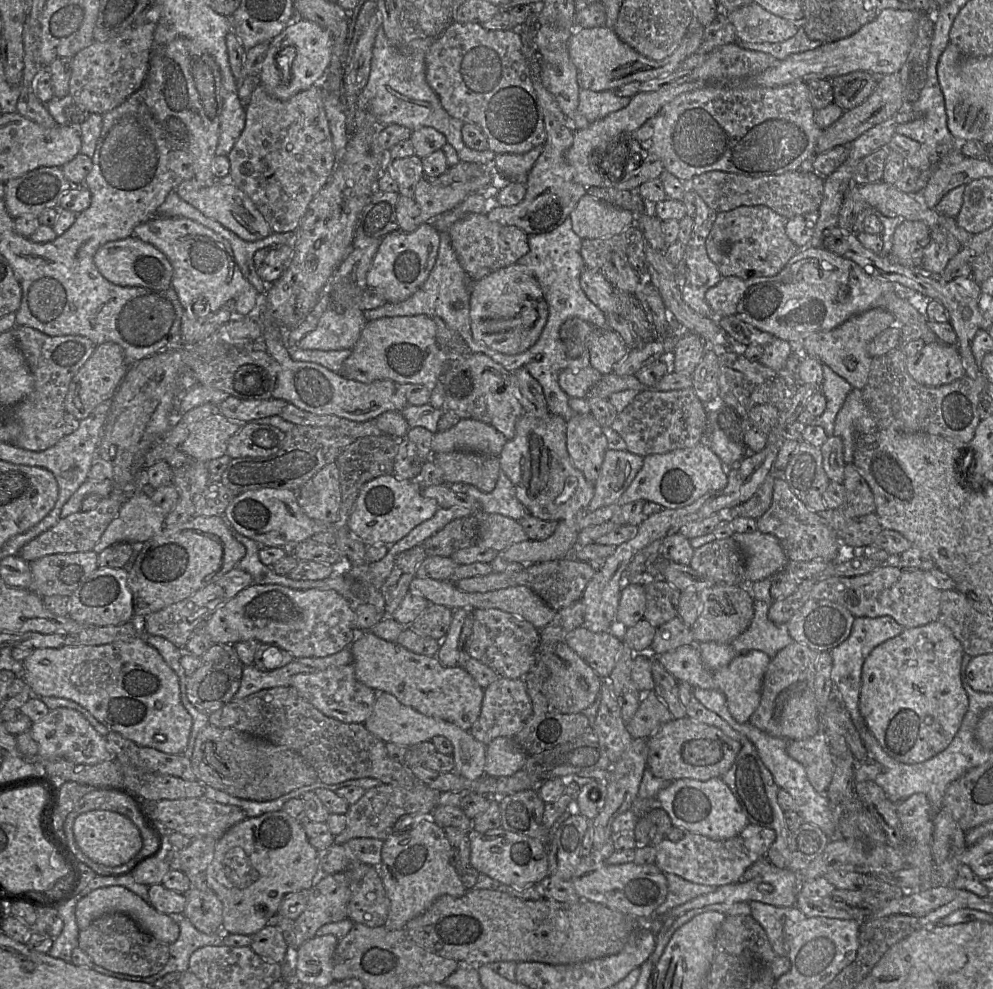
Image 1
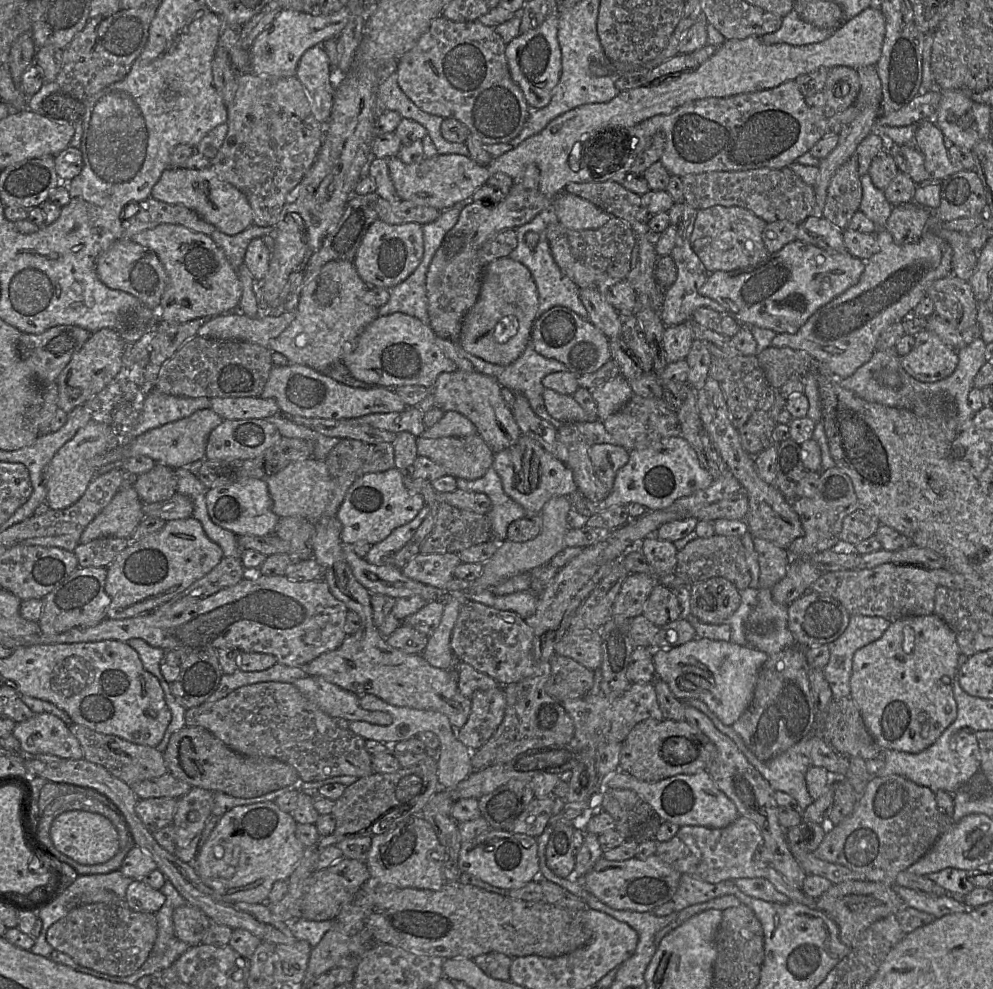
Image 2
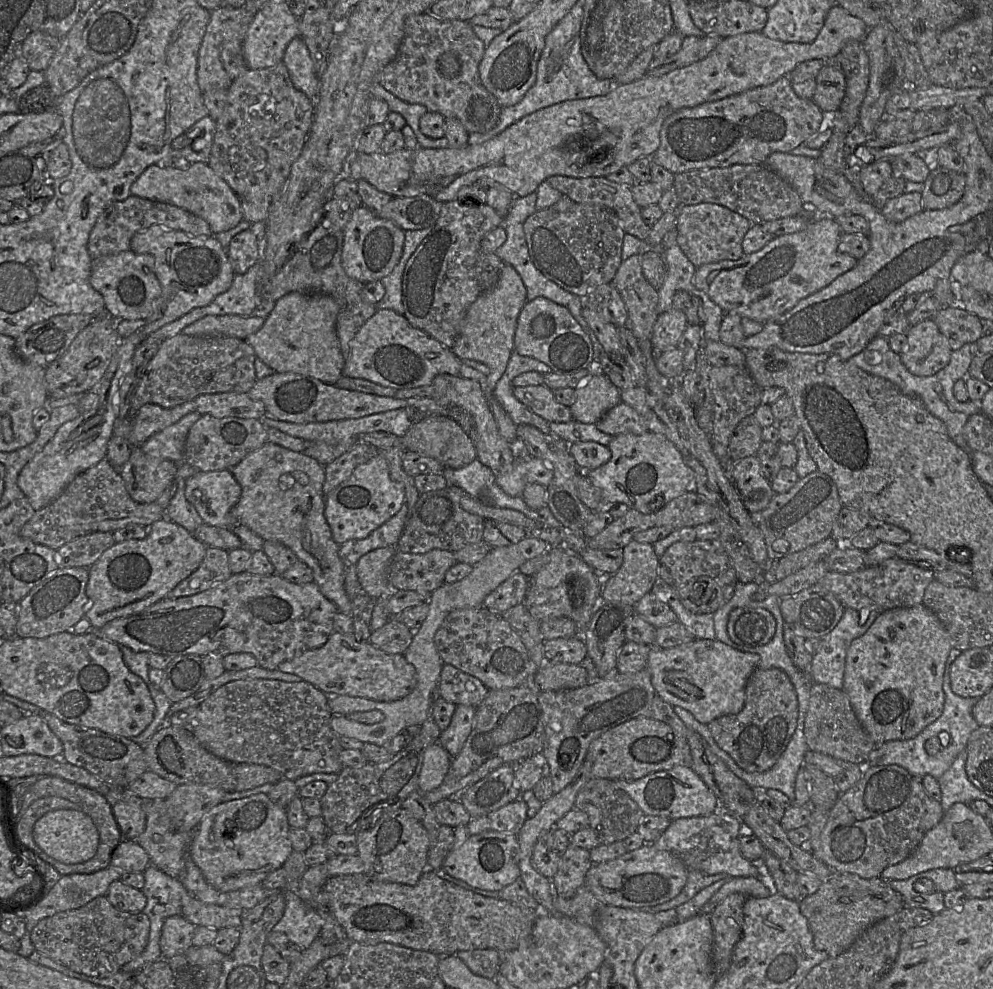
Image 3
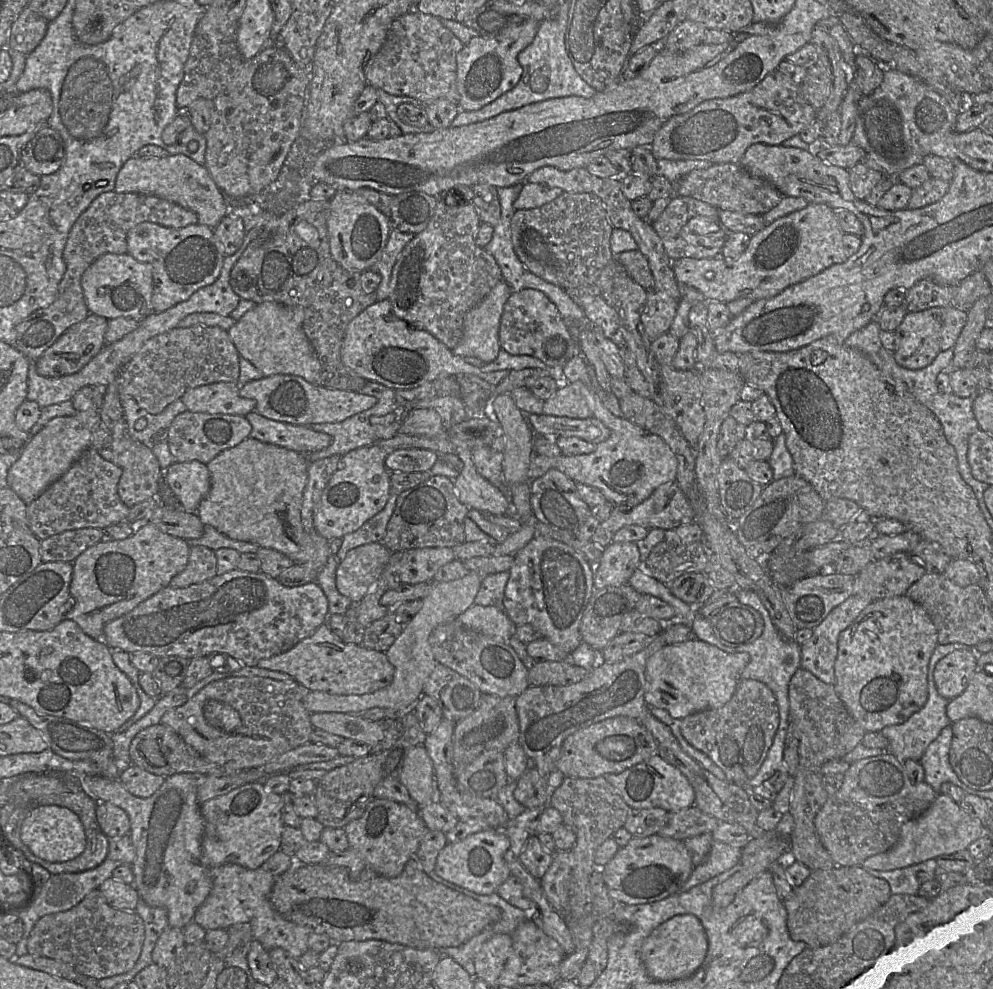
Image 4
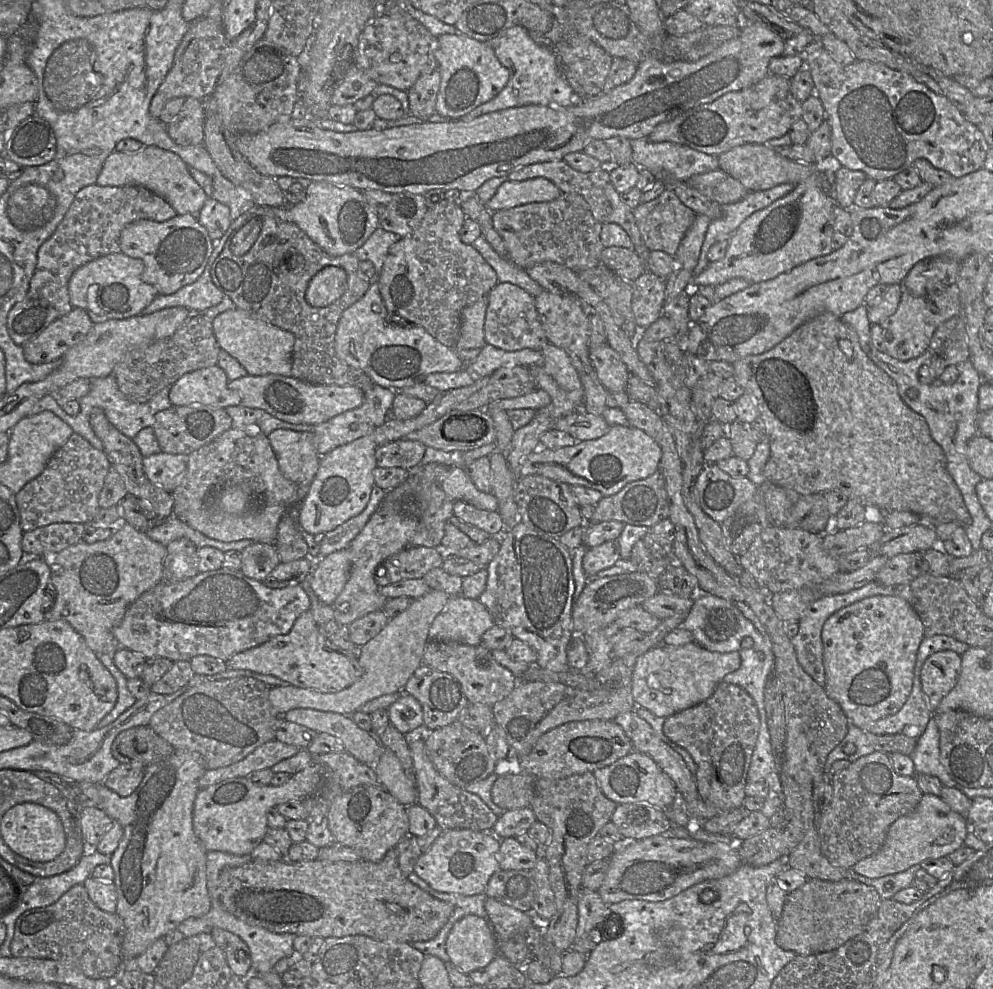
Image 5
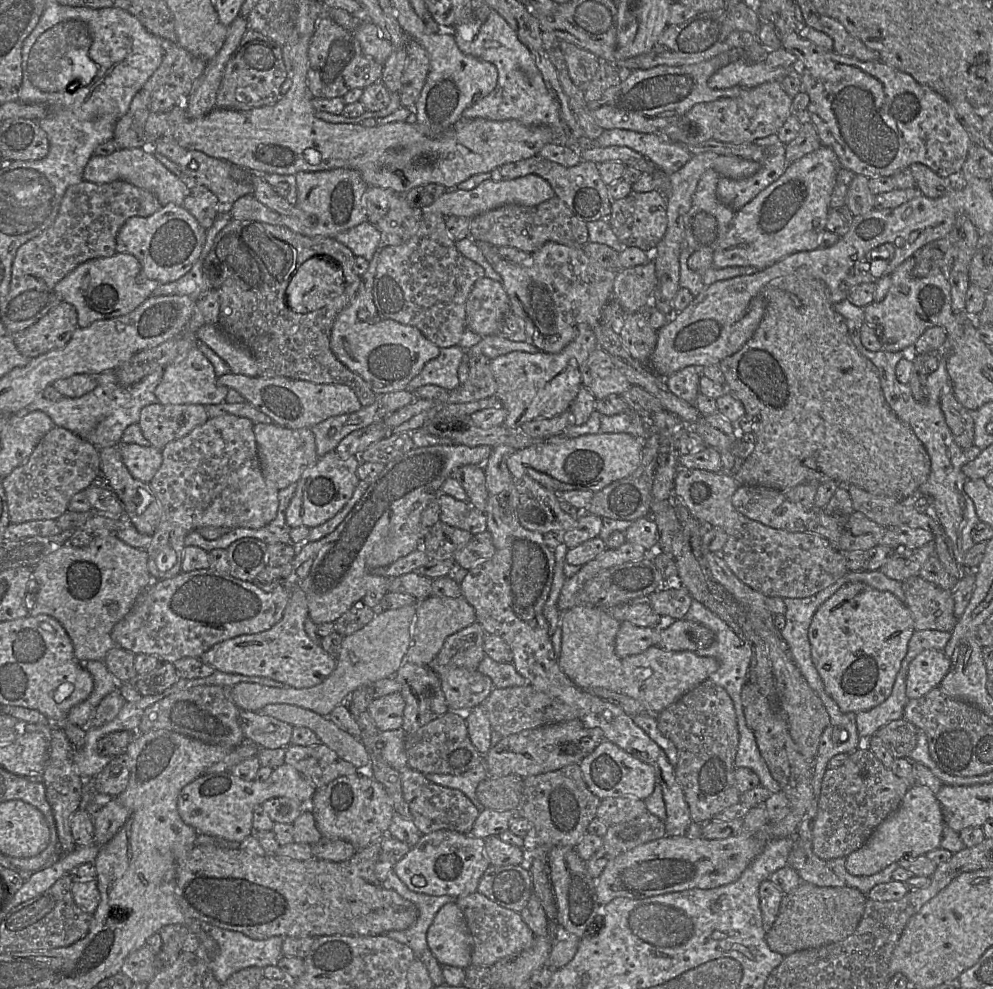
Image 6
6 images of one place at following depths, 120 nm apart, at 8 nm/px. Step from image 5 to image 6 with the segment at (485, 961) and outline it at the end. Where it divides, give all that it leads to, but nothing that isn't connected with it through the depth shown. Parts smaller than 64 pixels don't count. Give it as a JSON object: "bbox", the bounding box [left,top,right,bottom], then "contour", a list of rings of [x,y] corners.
{"bbox":[427,903,472,969],"contour":[[[455,903],[444,905],[437,912],[427,931],[427,944],[442,966],[466,969],[472,965],[472,938]]]}

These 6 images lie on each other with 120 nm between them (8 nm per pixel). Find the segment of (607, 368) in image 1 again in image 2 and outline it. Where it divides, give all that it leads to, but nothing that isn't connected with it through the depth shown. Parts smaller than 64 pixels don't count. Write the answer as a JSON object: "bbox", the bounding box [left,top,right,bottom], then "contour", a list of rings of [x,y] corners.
{"bbox":[530,307,611,374],"contour":[[[552,307],[537,316],[532,325],[530,342],[536,352],[558,360],[574,374],[596,372],[611,360],[610,340],[605,334],[588,319],[565,307]]]}

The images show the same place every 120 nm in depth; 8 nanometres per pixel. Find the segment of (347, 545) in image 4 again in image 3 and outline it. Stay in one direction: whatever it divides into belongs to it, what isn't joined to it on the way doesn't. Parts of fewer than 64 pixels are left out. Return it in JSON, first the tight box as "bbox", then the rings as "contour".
{"bbox":[346,503,408,565],"contour":[[[404,503],[399,512],[374,530],[368,537],[356,540],[352,551],[346,557],[346,565],[355,565],[357,561],[366,553],[388,546],[395,547],[406,521],[408,519],[408,507]]]}

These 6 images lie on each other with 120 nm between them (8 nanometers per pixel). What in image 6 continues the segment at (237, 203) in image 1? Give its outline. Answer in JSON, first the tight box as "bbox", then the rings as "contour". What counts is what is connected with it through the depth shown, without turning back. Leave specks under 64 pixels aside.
{"bbox":[83,148,189,206],"contour":[[[126,148],[109,155],[92,156],[83,171],[83,179],[94,183],[109,183],[116,180],[127,181],[152,192],[162,203],[182,206],[189,187],[169,171],[153,154],[142,148]]]}

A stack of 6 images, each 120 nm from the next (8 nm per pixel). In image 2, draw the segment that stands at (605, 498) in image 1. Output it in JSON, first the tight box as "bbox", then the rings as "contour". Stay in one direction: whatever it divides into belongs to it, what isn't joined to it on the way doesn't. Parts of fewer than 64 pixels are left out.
{"bbox":[588,444,629,495],"contour":[[[593,444],[588,450],[594,470],[604,484],[607,495],[613,488],[617,472],[627,464],[629,451],[622,446]]]}

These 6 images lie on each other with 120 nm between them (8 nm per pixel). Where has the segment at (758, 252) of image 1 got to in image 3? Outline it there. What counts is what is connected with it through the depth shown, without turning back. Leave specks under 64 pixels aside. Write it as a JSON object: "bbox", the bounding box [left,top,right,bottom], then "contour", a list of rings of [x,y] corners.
{"bbox":[675,203,752,267],"contour":[[[700,203],[681,205],[675,215],[677,243],[696,267],[744,256],[742,241],[752,223],[737,212],[714,203]]]}

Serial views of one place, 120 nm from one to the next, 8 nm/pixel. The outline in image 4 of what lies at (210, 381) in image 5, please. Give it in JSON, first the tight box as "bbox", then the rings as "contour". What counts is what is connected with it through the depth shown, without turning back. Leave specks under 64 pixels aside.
{"bbox":[180,382,256,416],"contour":[[[218,382],[189,389],[180,400],[186,406],[187,411],[208,414],[246,416],[250,412],[255,412],[256,408],[254,400],[243,398],[239,395],[238,383],[230,382]]]}

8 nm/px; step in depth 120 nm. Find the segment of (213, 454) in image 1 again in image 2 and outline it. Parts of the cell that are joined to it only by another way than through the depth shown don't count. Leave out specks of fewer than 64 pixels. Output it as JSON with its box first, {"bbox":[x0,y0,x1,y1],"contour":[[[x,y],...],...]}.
{"bbox":[127,409,224,468],"contour":[[[212,409],[196,411],[192,415],[150,430],[127,446],[127,458],[132,456],[146,456],[156,464],[170,468],[189,467],[197,461],[205,460],[206,447],[210,433],[224,421]]]}

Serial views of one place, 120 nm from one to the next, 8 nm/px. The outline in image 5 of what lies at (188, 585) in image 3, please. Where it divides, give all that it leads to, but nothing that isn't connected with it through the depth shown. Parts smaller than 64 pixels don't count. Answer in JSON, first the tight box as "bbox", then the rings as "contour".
{"bbox":[163,538,199,583],"contour":[[[181,538],[166,545],[163,583],[177,583],[196,576],[199,572],[198,548],[188,539]]]}

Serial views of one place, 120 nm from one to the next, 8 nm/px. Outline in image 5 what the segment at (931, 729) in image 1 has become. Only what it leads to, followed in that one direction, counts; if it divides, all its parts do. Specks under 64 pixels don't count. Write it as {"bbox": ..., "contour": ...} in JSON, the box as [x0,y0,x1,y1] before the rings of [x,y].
{"bbox":[821,594,924,731],"contour":[[[894,594],[864,598],[838,610],[825,621],[821,632],[824,689],[828,697],[841,707],[850,723],[867,731],[872,723],[897,713],[903,707],[912,690],[917,652],[924,637],[924,626],[918,614],[905,599]]]}

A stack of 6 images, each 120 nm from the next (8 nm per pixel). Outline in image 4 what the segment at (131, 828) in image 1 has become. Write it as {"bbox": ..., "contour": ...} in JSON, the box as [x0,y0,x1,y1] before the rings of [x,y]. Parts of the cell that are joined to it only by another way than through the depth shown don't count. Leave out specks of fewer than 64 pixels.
{"bbox":[20,805,86,862],"contour":[[[58,805],[32,808],[20,828],[21,841],[37,857],[49,862],[66,862],[83,853],[86,848],[84,826],[77,814]]]}

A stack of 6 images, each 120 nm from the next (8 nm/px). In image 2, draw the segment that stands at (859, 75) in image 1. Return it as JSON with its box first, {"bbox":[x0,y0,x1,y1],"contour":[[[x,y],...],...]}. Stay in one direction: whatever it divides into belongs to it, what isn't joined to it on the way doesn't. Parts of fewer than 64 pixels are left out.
{"bbox":[822,66,860,114],"contour":[[[848,66],[830,68],[822,91],[827,114],[848,109],[855,102],[859,90],[860,80],[856,69]]]}

